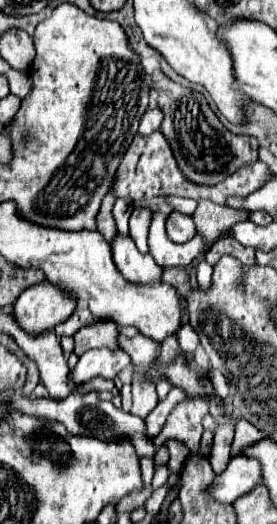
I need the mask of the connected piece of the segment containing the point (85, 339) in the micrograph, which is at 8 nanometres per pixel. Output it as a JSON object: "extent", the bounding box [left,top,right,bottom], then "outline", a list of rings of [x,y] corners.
{"extent":[73,321,117,357],"outline":[[[103,321],[103,323],[95,323],[95,325],[87,325],[83,329],[79,329],[73,339],[75,339],[75,347],[73,353],[77,357],[81,357],[87,349],[97,349],[97,347],[109,347],[109,349],[117,349],[117,325],[111,321]]]}

